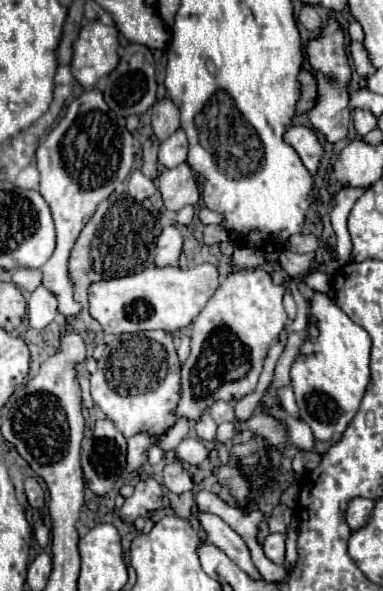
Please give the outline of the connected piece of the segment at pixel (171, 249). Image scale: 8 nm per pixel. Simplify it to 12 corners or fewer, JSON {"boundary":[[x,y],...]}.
{"boundary":[[166,226],[156,242],[154,264],[178,266],[182,234]]}

